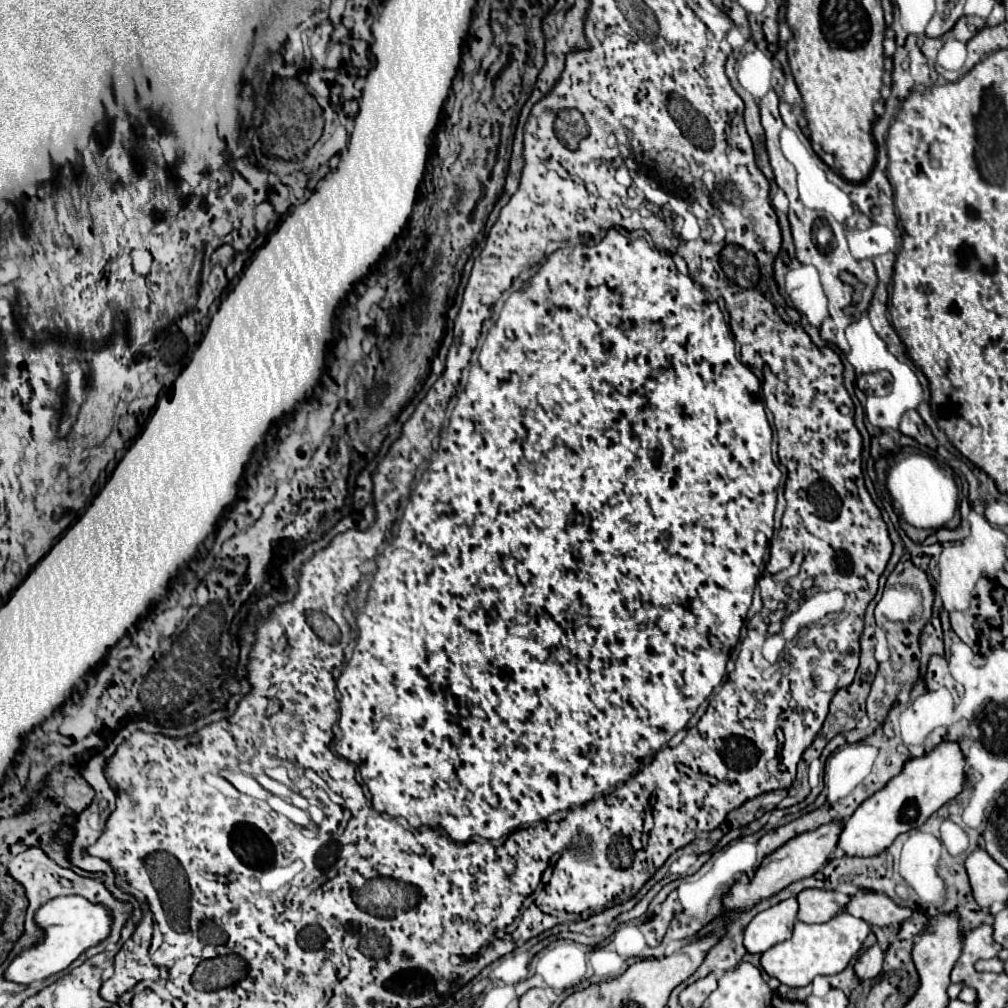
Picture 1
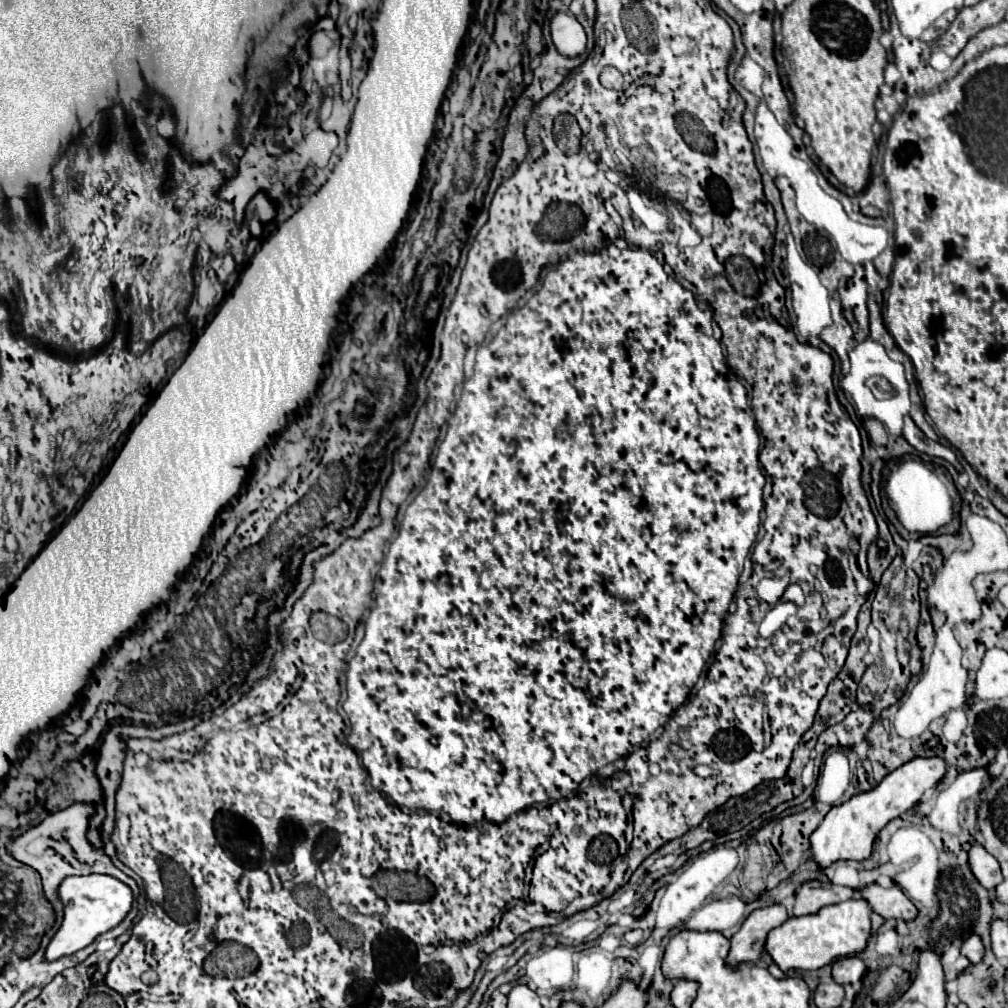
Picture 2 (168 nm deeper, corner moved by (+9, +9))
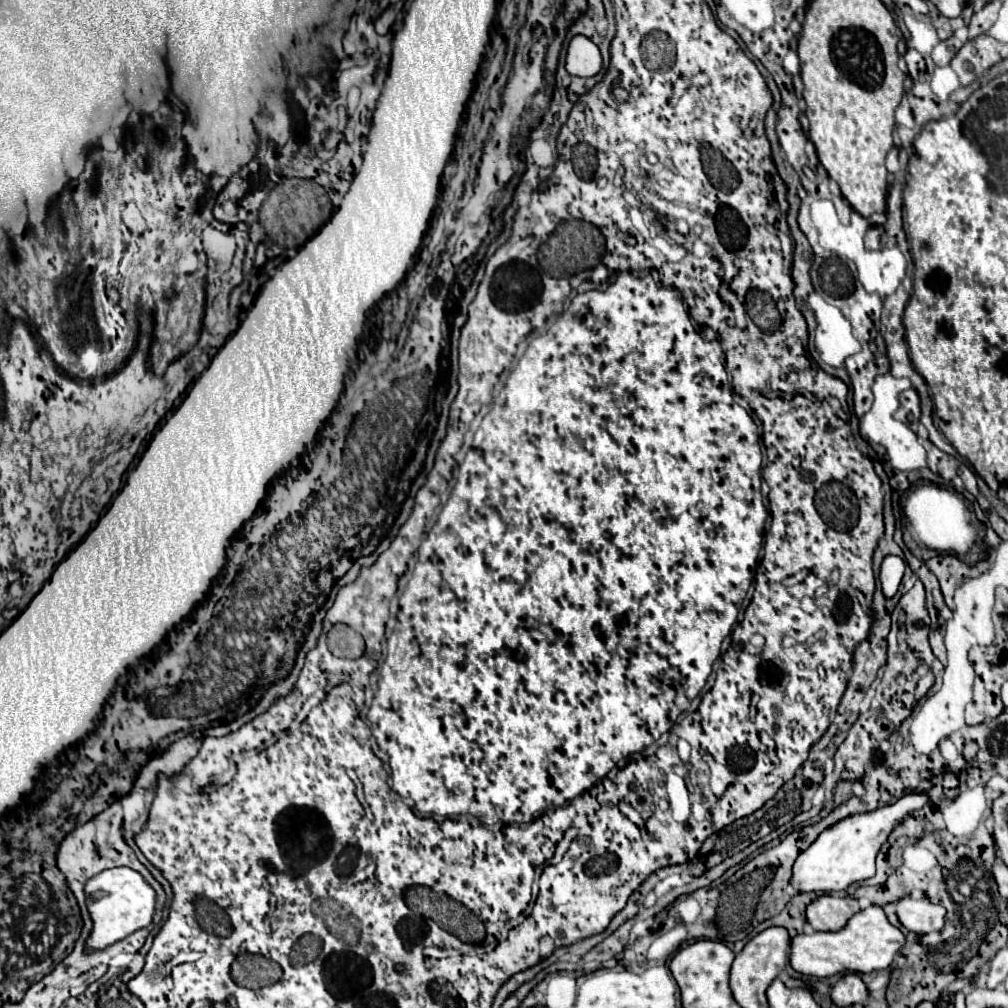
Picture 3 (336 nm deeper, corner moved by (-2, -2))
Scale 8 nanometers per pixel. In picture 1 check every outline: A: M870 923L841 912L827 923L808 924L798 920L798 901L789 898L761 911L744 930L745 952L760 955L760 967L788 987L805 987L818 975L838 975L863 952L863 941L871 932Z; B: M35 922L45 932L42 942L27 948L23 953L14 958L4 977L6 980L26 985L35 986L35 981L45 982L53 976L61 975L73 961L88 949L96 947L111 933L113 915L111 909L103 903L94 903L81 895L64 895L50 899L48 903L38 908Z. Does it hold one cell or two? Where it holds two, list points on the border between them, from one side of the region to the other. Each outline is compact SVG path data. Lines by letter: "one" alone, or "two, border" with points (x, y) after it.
A: two, border (798, 920), (793, 925), (792, 933), (788, 938), (773, 944), (760, 955)
B: one

